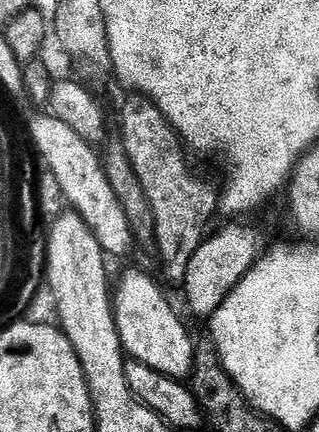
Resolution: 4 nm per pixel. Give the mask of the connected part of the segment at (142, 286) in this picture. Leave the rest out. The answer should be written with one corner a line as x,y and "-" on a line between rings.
133,270
115,286
113,315
117,317
117,331
121,345
132,361
142,362
167,376
185,380
193,373
194,339
189,339
179,315
173,311
165,294
141,270

